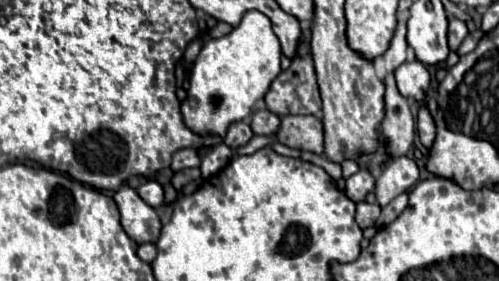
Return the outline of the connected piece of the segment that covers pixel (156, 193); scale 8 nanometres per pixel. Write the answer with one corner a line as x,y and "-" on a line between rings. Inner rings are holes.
147,181
147,183
143,183
143,185
137,189
137,193
139,193
139,197
141,197
147,205
151,205
151,207
155,207
155,209
159,209
159,207
163,205
163,187
161,187
157,181

